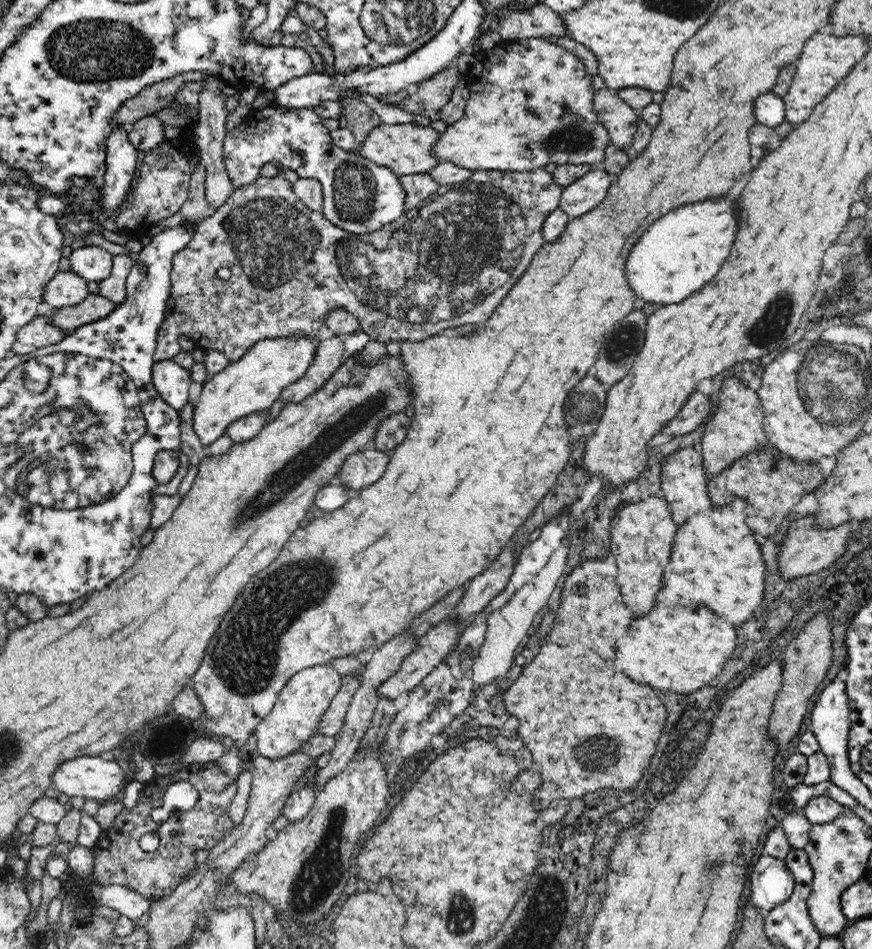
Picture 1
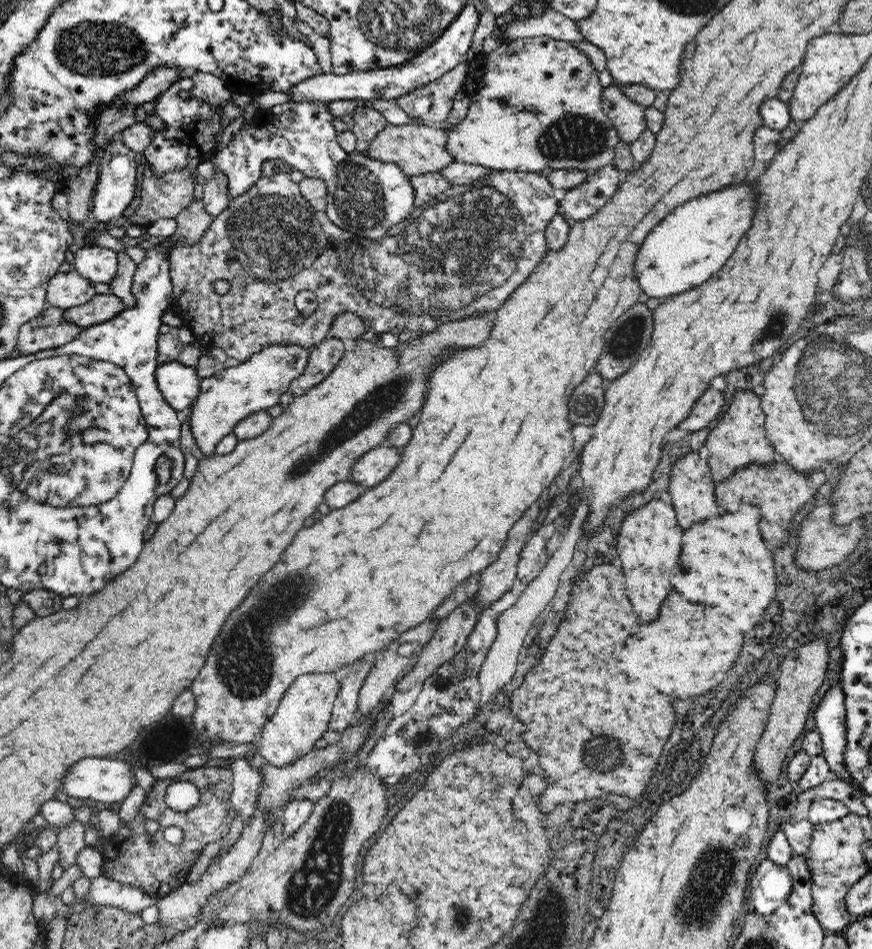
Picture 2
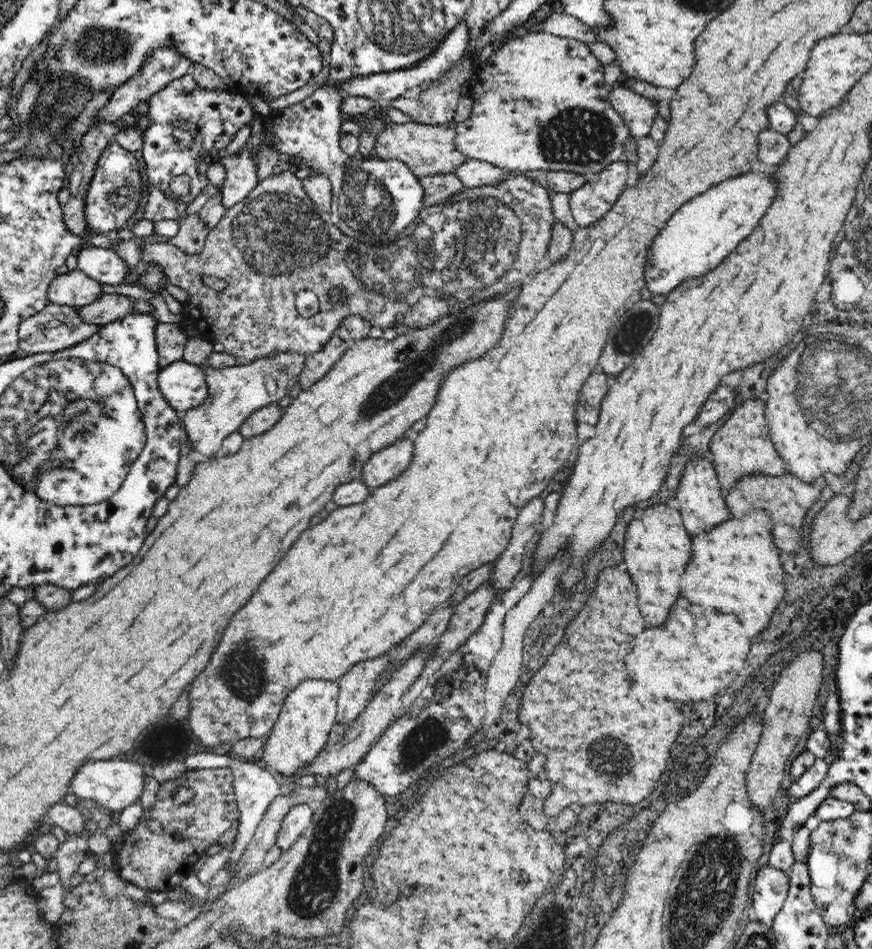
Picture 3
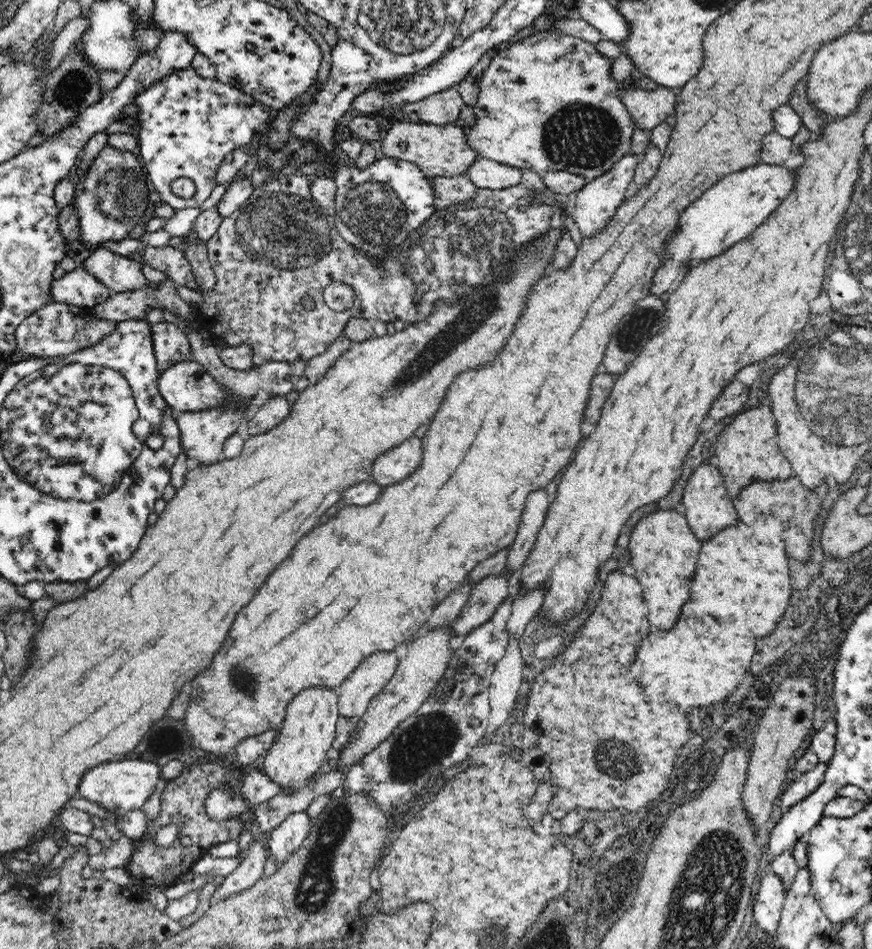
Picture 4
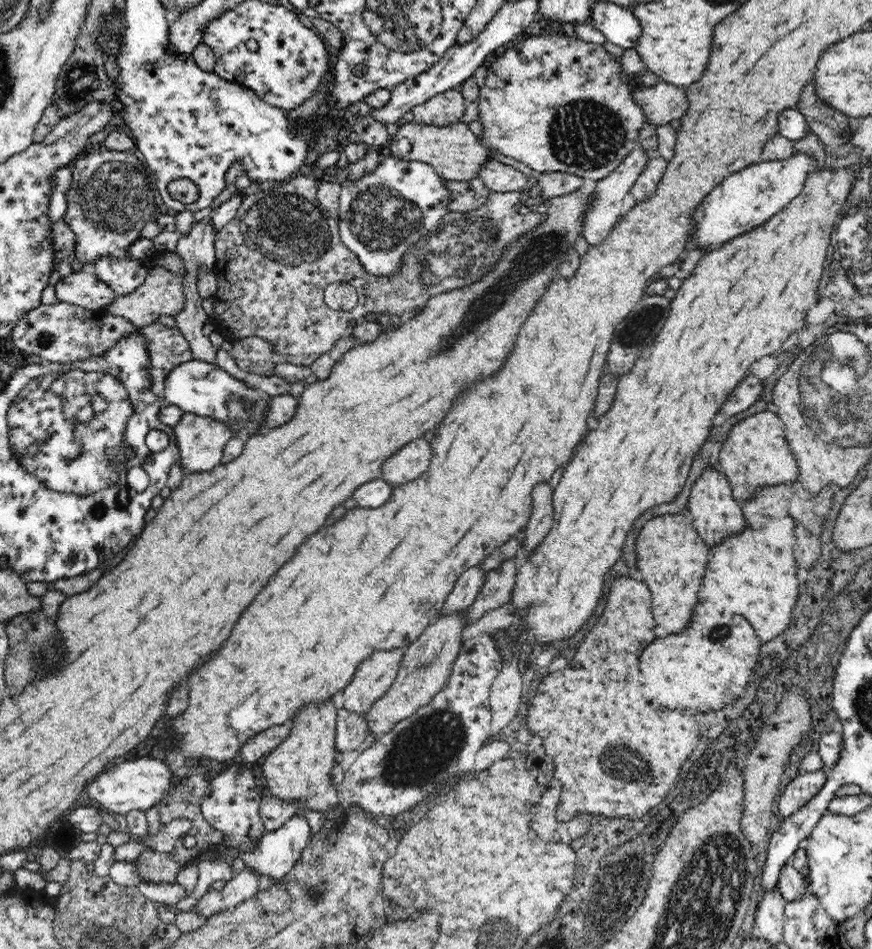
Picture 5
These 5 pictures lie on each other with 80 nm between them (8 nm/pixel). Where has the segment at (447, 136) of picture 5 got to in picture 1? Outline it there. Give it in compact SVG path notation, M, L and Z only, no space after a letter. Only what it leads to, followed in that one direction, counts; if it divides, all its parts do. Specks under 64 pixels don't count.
M383 123L375 127L367 135L366 141L356 147L355 153L362 155L380 166L388 167L395 175L421 175L426 174L441 160L432 153L432 148L441 138L441 133L432 127L424 127L413 124L390 125Z

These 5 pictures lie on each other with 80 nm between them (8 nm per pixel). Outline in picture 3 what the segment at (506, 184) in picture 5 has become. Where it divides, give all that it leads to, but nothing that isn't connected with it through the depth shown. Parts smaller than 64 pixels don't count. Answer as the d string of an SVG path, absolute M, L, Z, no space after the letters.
M467 159L464 164L460 164L456 170L454 170L454 176L458 177L460 182L464 183L464 186L470 188L476 188L478 186L486 185L486 184L498 184L498 182L502 182L502 180L506 180L506 176L509 173L520 173L520 172L508 172L500 169L500 167L496 167L491 165L490 163L486 163L484 161L476 160L476 159Z

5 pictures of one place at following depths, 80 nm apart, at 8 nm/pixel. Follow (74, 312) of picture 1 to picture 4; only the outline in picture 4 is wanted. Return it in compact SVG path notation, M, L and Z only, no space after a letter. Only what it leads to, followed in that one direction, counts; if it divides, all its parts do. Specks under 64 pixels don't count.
M166 277L164 282L152 283L133 291L112 292L104 302L90 309L98 319L118 323L124 320L147 320L148 308L161 308L188 319L191 307L178 295L176 285Z

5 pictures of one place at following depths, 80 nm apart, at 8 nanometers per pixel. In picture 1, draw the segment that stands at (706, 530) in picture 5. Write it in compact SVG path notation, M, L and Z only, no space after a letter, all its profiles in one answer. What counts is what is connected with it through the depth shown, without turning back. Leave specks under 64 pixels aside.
M680 447L668 454L660 466L661 495L666 499L676 524L684 524L692 514L706 512L712 508L708 489L706 489L708 476L702 460L702 454L698 453L694 447Z

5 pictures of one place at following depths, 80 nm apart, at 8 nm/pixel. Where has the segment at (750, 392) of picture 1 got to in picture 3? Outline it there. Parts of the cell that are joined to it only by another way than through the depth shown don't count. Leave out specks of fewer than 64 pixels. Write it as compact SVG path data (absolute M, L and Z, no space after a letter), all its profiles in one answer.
M748 399L734 408L732 415L712 436L710 452L718 481L724 490L728 490L748 474L764 476L782 476L789 472L788 466L776 451L770 429L764 414L765 402L760 399Z

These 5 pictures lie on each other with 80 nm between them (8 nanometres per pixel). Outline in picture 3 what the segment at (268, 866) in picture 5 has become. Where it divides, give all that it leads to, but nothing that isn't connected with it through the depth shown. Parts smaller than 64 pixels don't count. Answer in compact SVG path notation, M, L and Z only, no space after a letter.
M300 803L295 804L283 818L276 844L282 851L294 846L294 842L302 836L302 832L308 828L313 820L314 805Z

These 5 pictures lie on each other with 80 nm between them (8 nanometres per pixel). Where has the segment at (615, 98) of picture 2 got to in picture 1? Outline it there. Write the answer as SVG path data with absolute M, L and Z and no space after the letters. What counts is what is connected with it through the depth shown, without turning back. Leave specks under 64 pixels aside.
M595 90L594 111L610 136L610 144L618 150L629 151L637 132L639 110L626 105L616 90Z

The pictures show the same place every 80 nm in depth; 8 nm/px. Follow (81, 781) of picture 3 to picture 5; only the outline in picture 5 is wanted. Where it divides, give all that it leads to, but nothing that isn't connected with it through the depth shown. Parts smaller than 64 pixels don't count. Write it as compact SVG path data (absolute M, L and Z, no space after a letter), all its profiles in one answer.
M148 757L124 761L119 765L112 764L111 767L98 772L86 784L83 797L87 797L90 802L97 800L118 818L136 809L146 811L156 806L172 790L172 784L180 775L172 773L164 761Z

